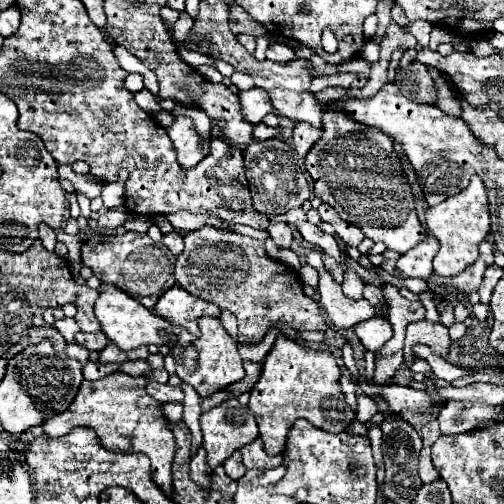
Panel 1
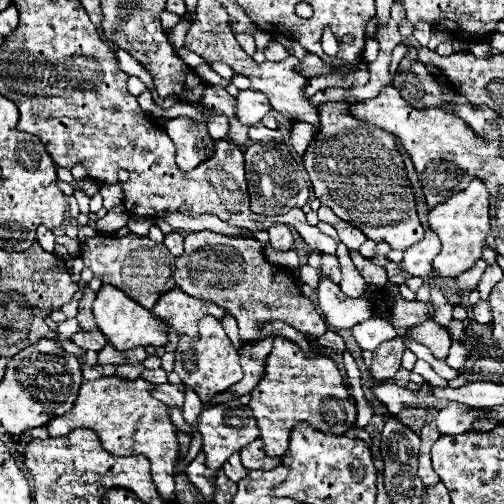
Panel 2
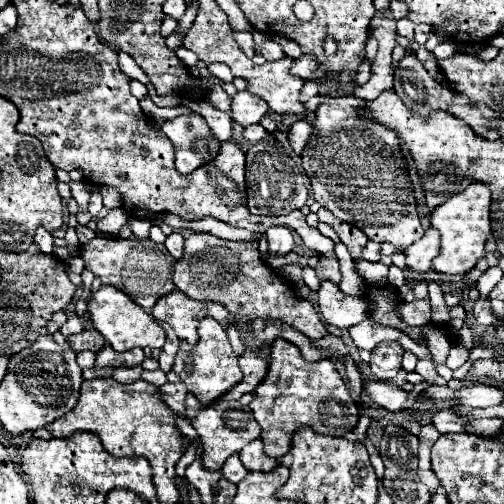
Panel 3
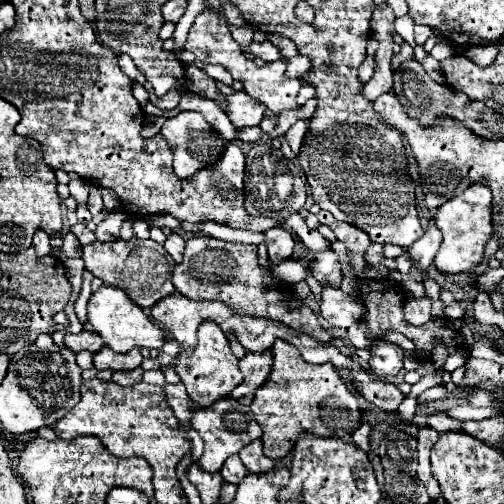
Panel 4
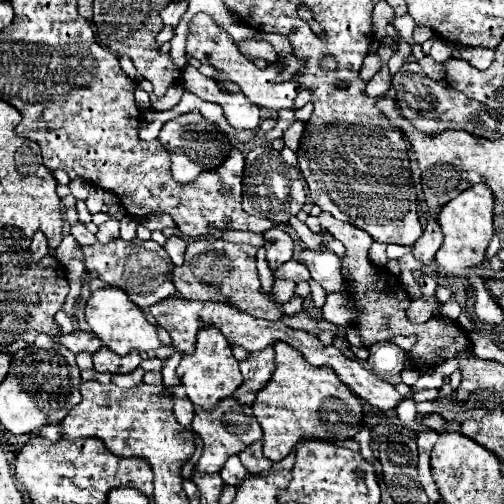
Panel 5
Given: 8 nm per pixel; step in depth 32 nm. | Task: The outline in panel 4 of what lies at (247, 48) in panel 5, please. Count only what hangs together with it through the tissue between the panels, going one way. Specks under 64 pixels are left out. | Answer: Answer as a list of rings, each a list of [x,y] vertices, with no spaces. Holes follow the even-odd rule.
[[[264,40],[264,42],[250,42],[250,46],[244,48],[244,52],[250,52],[252,56],[262,58],[266,62],[276,62],[276,60],[282,58],[280,50],[272,42],[268,42],[268,40]]]

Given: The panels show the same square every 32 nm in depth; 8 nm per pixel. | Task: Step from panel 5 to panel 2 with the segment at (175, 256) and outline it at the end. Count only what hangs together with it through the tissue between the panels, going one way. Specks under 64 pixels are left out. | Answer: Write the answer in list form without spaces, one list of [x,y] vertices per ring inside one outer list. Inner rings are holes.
[[[172,232],[172,234],[168,234],[166,236],[166,240],[164,240],[164,246],[178,258],[180,254],[182,254],[182,242],[184,242],[184,238],[182,238],[182,234],[178,234],[178,232]]]

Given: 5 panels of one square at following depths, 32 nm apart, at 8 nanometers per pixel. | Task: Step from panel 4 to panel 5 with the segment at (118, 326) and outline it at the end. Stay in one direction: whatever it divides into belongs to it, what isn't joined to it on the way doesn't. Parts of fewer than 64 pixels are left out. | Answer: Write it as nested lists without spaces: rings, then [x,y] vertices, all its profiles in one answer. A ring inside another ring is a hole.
[[[108,286],[108,288],[92,292],[84,306],[84,316],[86,316],[86,322],[90,324],[92,332],[100,338],[100,342],[118,356],[124,356],[132,350],[148,352],[148,350],[160,348],[156,326],[146,322],[142,310],[136,304],[132,304],[132,300],[128,300],[126,292],[120,288]]]

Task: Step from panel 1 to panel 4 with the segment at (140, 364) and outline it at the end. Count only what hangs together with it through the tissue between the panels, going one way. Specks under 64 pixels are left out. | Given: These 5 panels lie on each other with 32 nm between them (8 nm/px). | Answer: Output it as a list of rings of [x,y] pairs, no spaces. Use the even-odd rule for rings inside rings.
[[[134,368],[130,372],[114,372],[112,380],[118,382],[120,386],[132,386],[132,384],[138,384],[142,380],[142,374],[144,374],[142,368]]]

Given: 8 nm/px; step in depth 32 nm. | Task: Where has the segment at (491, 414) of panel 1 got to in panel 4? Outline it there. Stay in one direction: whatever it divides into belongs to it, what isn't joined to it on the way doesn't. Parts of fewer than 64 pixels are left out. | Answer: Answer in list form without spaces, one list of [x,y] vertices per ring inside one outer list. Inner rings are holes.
[[[436,412],[436,414],[428,416],[428,418],[424,420],[424,424],[430,426],[430,428],[434,428],[434,430],[438,430],[438,432],[460,432],[460,428],[462,428],[462,422],[460,422],[460,420],[448,418],[448,416],[442,414],[442,412]]]

